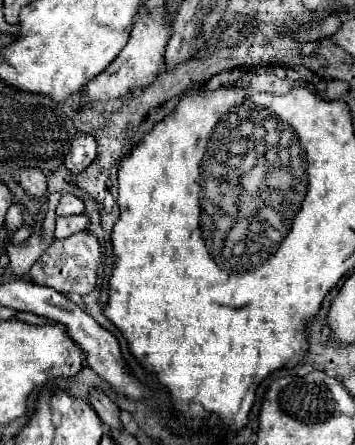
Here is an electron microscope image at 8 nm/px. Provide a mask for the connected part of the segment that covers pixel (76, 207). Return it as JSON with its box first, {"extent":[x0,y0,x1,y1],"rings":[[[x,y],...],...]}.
{"extent":[57,194,83,216],"rings":[[[63,194],[59,206],[57,206],[57,216],[71,216],[71,214],[81,214],[83,212],[83,202],[71,194]]]}

